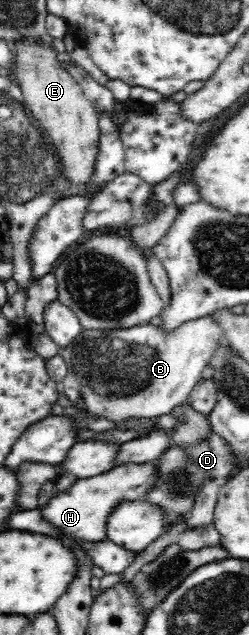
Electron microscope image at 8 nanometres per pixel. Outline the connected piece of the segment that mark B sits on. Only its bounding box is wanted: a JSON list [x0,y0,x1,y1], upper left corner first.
[59,316,226,430]

